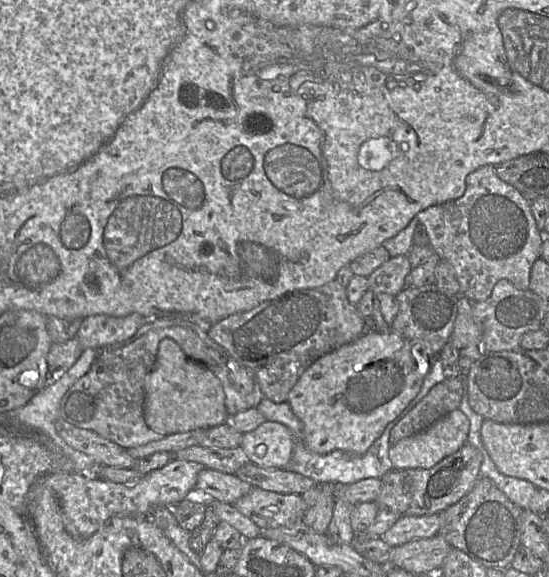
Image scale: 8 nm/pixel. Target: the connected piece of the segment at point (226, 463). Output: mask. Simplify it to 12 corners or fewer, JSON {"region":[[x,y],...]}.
{"region":[[192,446],[173,459],[233,475],[250,463],[241,446]]}

